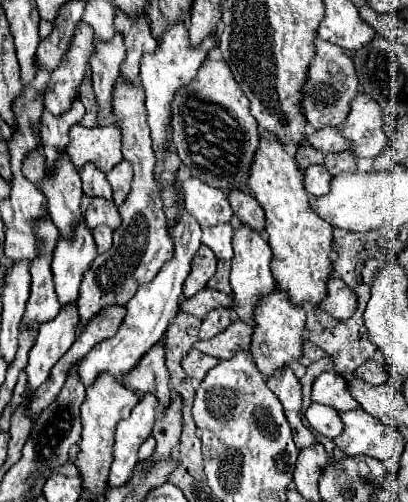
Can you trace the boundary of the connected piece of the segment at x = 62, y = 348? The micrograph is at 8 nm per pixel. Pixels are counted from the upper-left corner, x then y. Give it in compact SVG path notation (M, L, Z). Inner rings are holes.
M74 301L64 305L54 319L38 327L38 335L28 353L28 365L26 365L30 389L38 389L48 379L54 363L74 343L78 325L80 325L80 315Z

